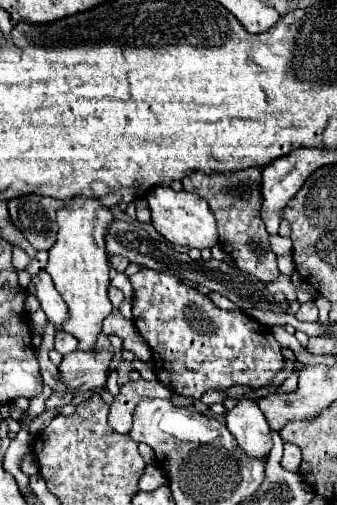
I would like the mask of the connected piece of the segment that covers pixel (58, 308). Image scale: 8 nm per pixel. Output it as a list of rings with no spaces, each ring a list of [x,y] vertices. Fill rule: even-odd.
[[[41,270],[39,274],[31,276],[31,282],[33,282],[35,288],[37,288],[37,290],[35,290],[35,296],[39,298],[43,312],[45,312],[47,318],[55,324],[55,328],[61,330],[63,322],[69,318],[69,312],[67,312],[67,304],[63,302],[61,294],[59,294],[57,288],[53,286],[51,276],[49,276],[45,270]]]

